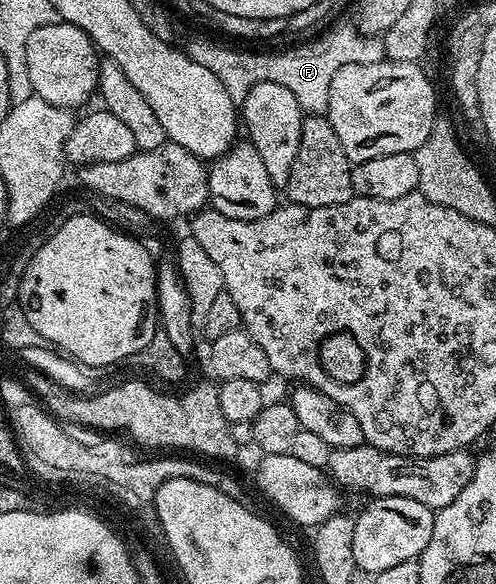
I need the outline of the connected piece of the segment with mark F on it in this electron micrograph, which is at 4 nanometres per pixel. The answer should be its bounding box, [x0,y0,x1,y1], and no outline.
[187,22,385,115]

